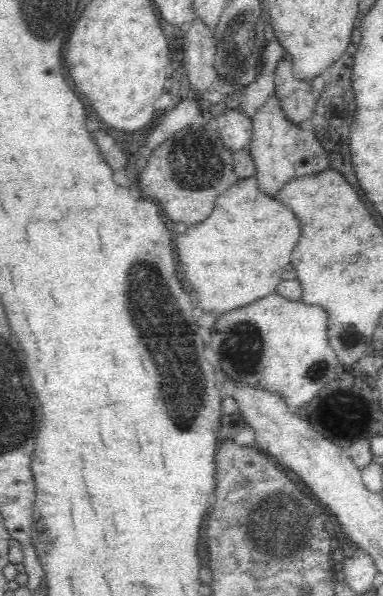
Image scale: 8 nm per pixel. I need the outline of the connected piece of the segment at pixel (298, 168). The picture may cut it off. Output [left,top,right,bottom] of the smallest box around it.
[247,95,328,196]

